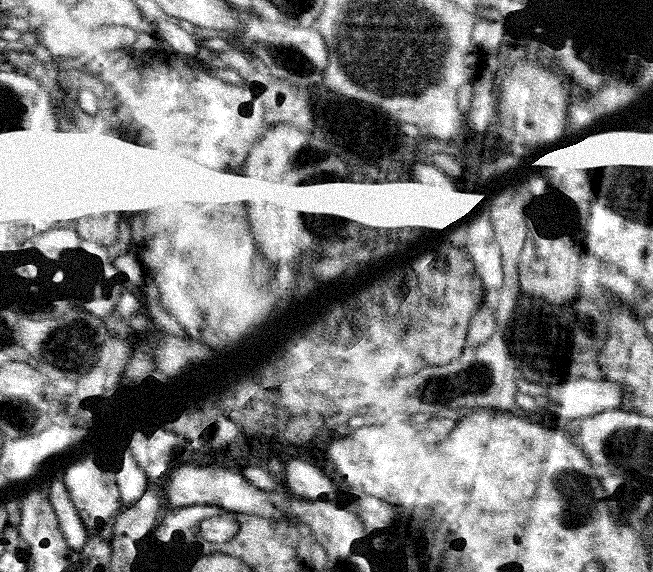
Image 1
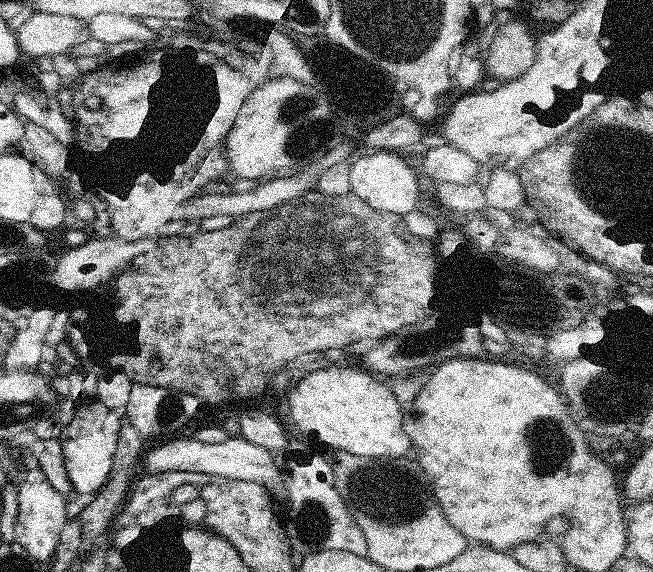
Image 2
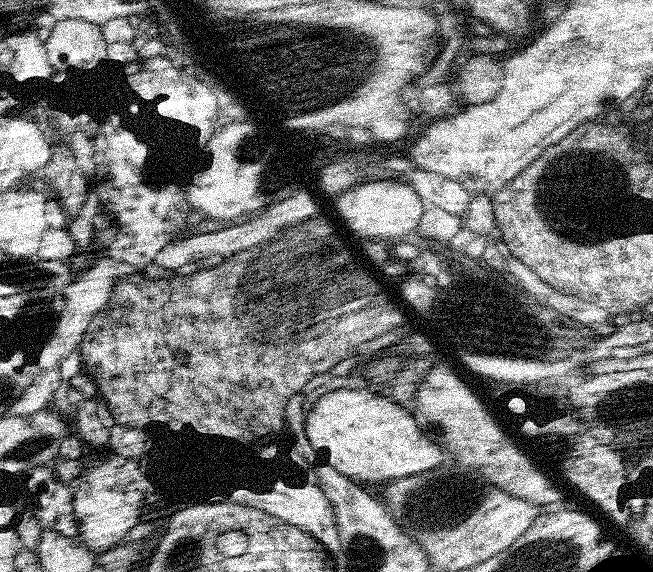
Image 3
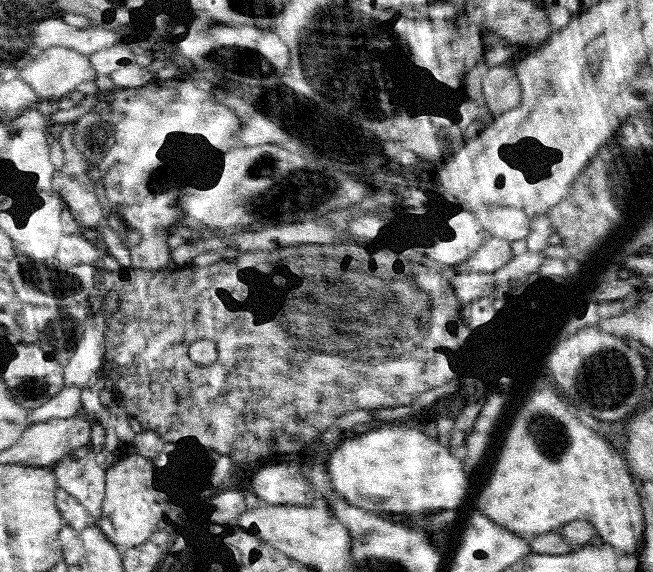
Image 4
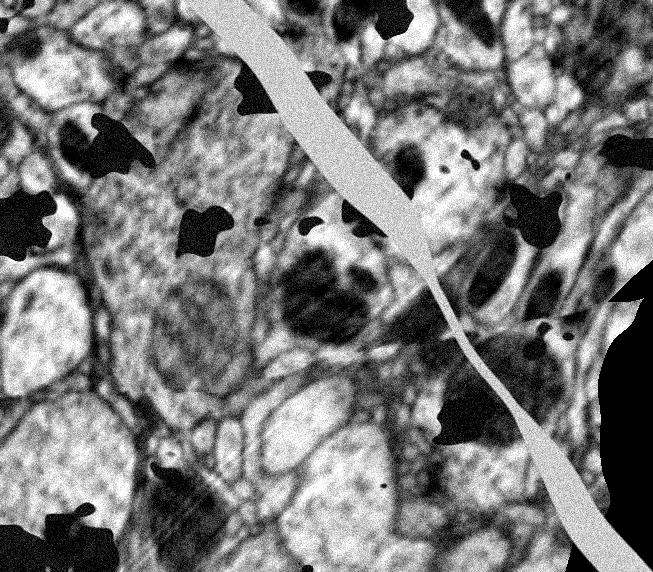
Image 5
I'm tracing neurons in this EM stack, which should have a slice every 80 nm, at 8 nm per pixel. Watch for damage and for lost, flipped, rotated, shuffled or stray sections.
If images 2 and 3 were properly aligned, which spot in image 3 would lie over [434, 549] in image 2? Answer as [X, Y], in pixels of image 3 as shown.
[500, 530]

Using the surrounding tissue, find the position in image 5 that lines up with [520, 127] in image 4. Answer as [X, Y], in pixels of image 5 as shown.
[378, 525]

